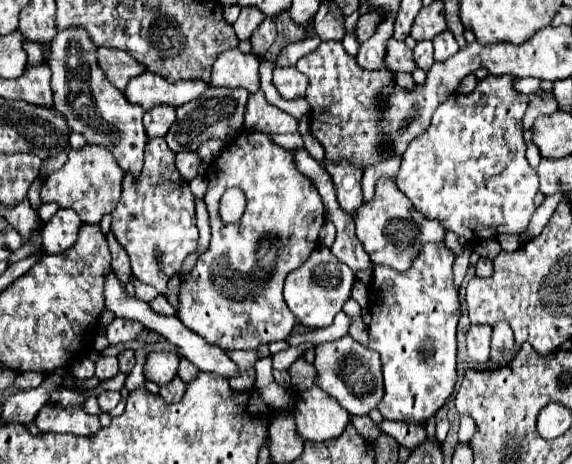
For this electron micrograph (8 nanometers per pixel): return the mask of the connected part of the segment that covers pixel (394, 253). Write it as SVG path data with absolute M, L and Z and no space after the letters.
M381 178L377 180L375 186L375 196L369 202L363 202L357 212L353 214L355 218L355 234L359 242L363 244L363 250L369 254L373 264L383 264L391 266L395 270L407 270L419 252L421 242L441 242L445 240L445 230L439 226L439 222L429 220L423 216L415 206L411 206L409 198L395 186L393 178Z

